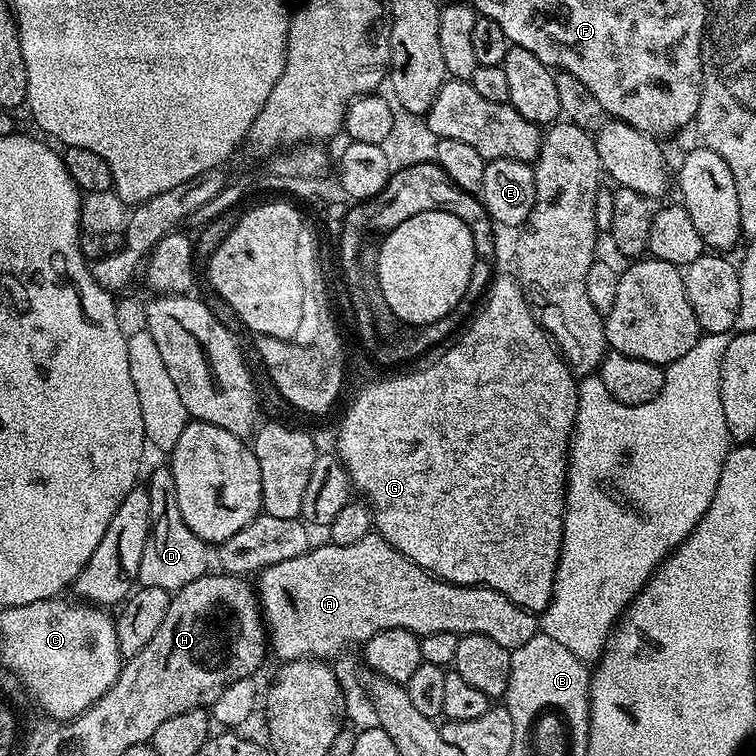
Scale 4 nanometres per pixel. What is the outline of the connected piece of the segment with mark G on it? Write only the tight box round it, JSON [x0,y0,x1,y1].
[334,279,578,614]

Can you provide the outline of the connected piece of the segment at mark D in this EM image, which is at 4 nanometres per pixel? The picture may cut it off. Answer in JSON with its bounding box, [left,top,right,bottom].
[136,467,210,594]

